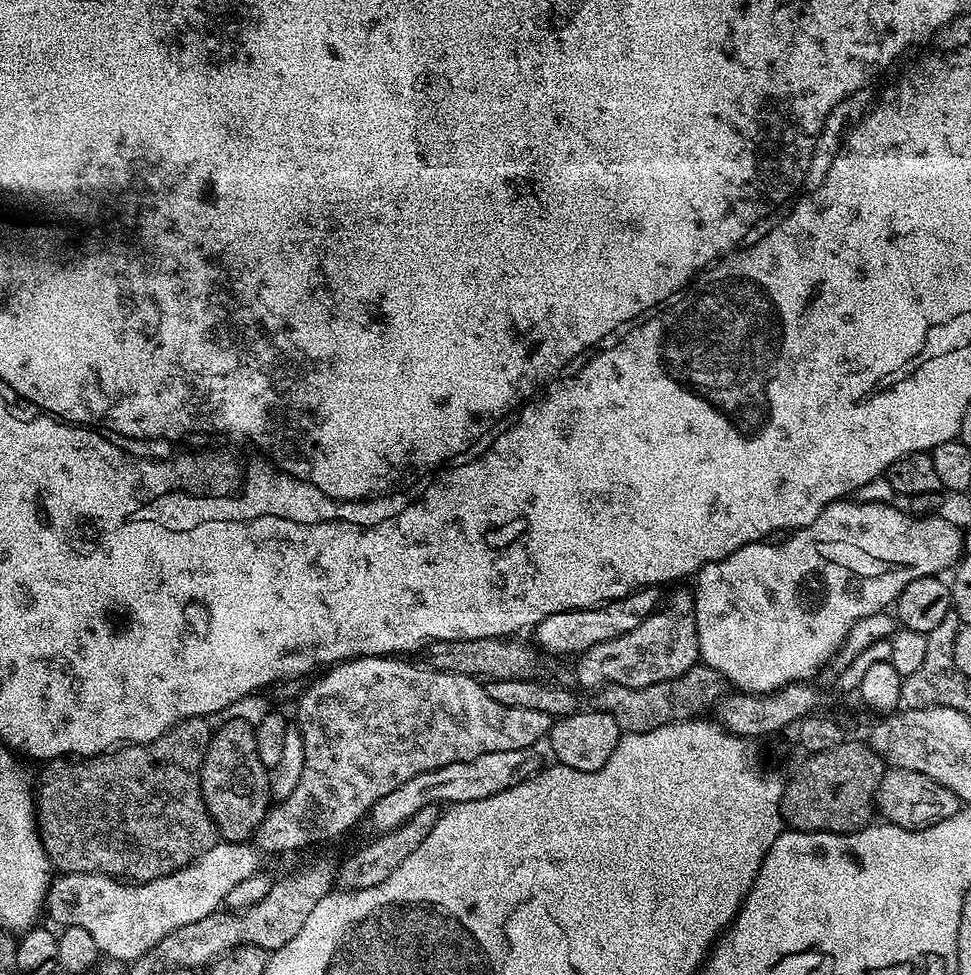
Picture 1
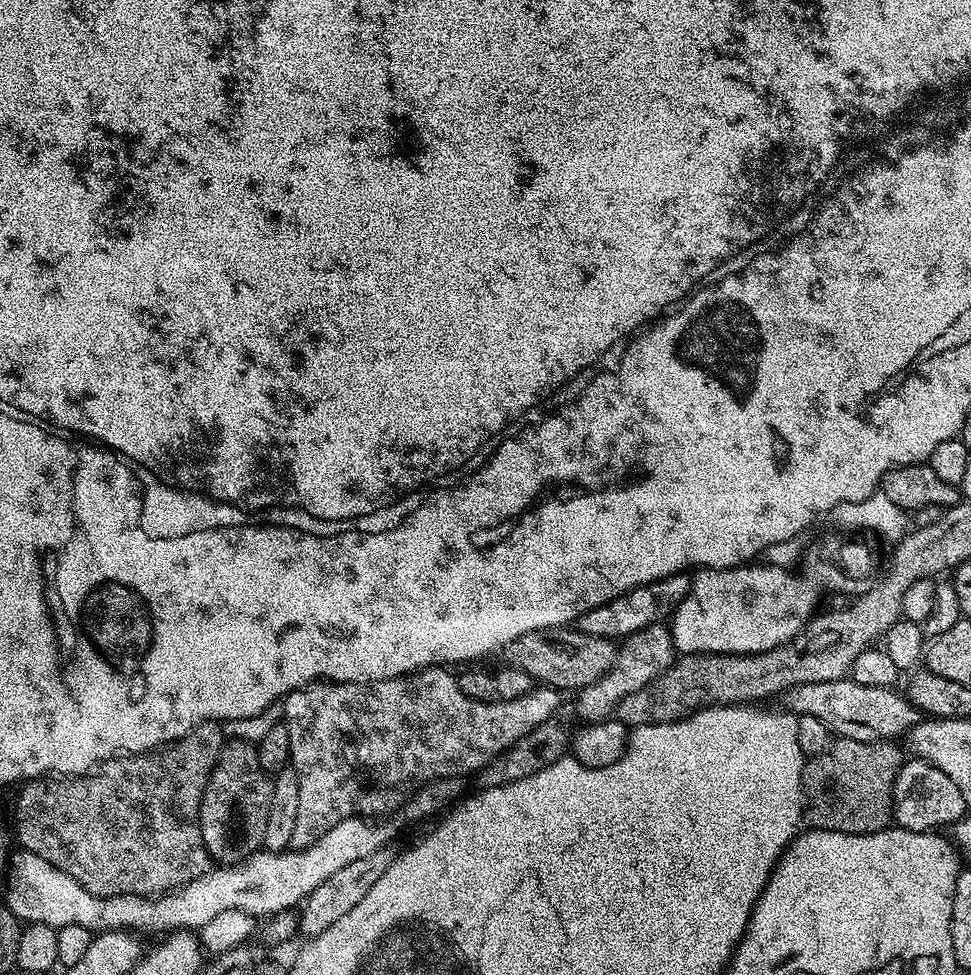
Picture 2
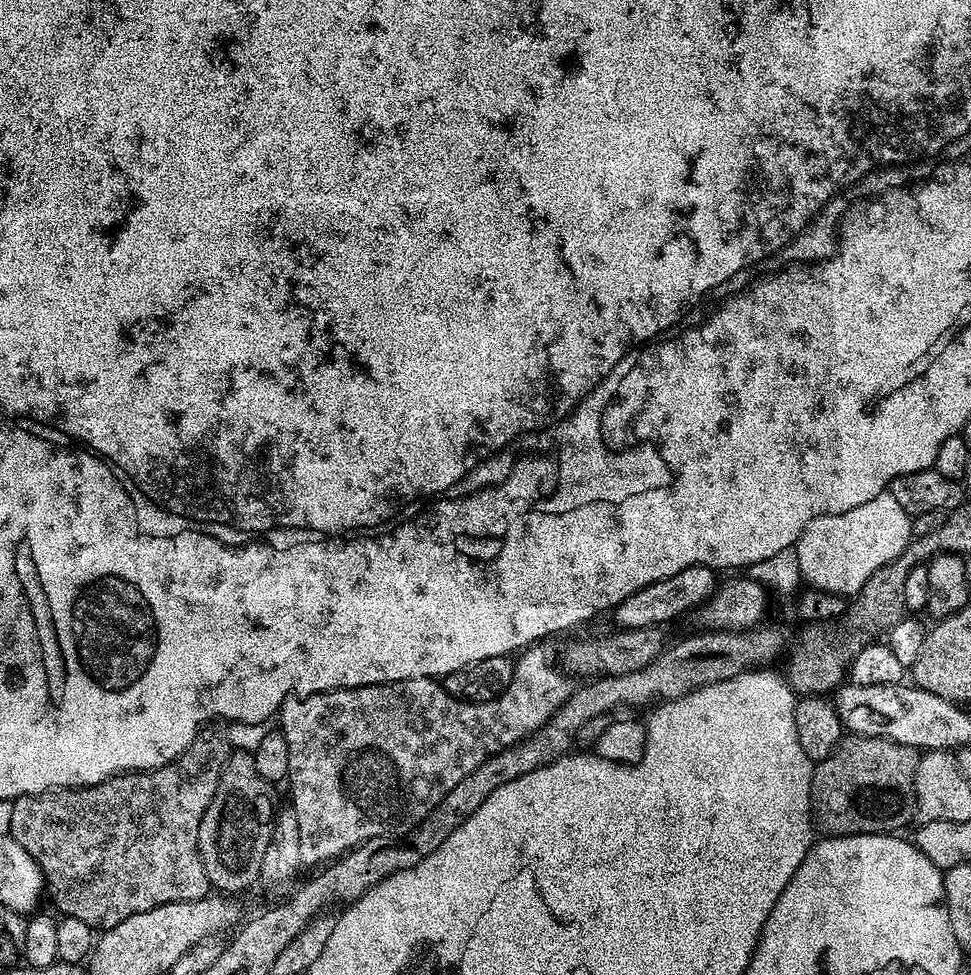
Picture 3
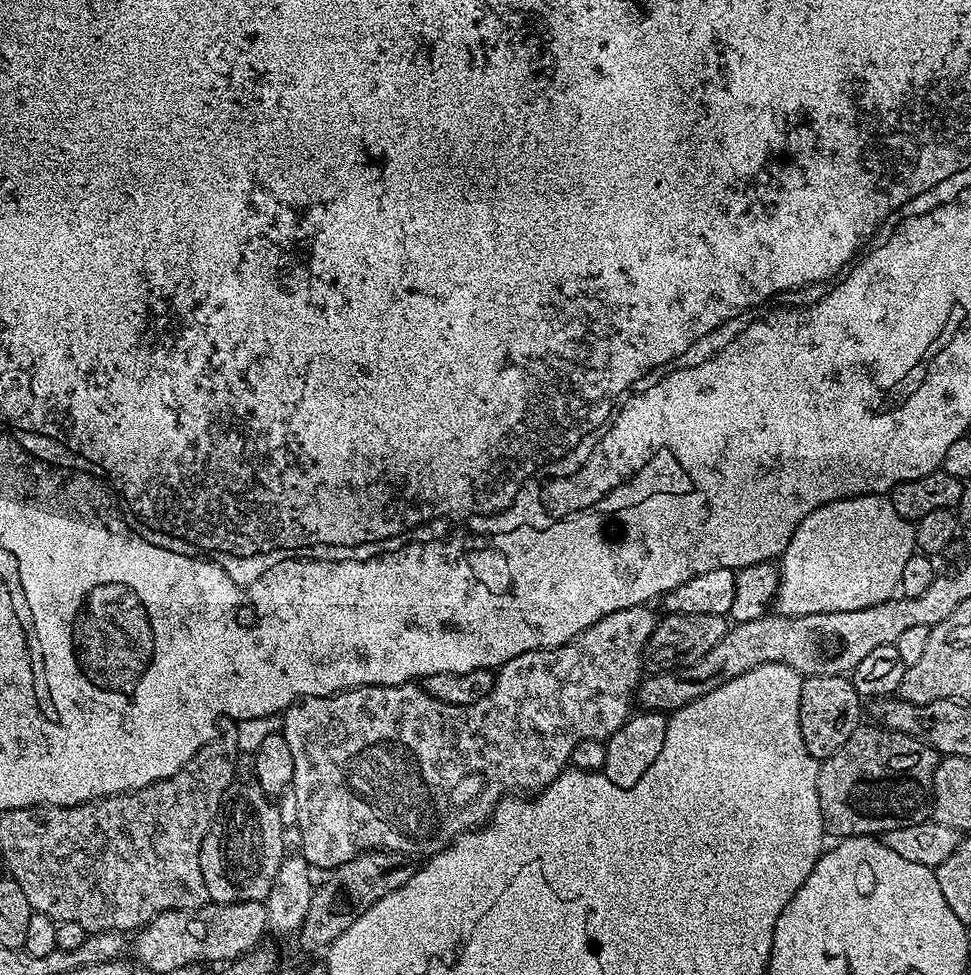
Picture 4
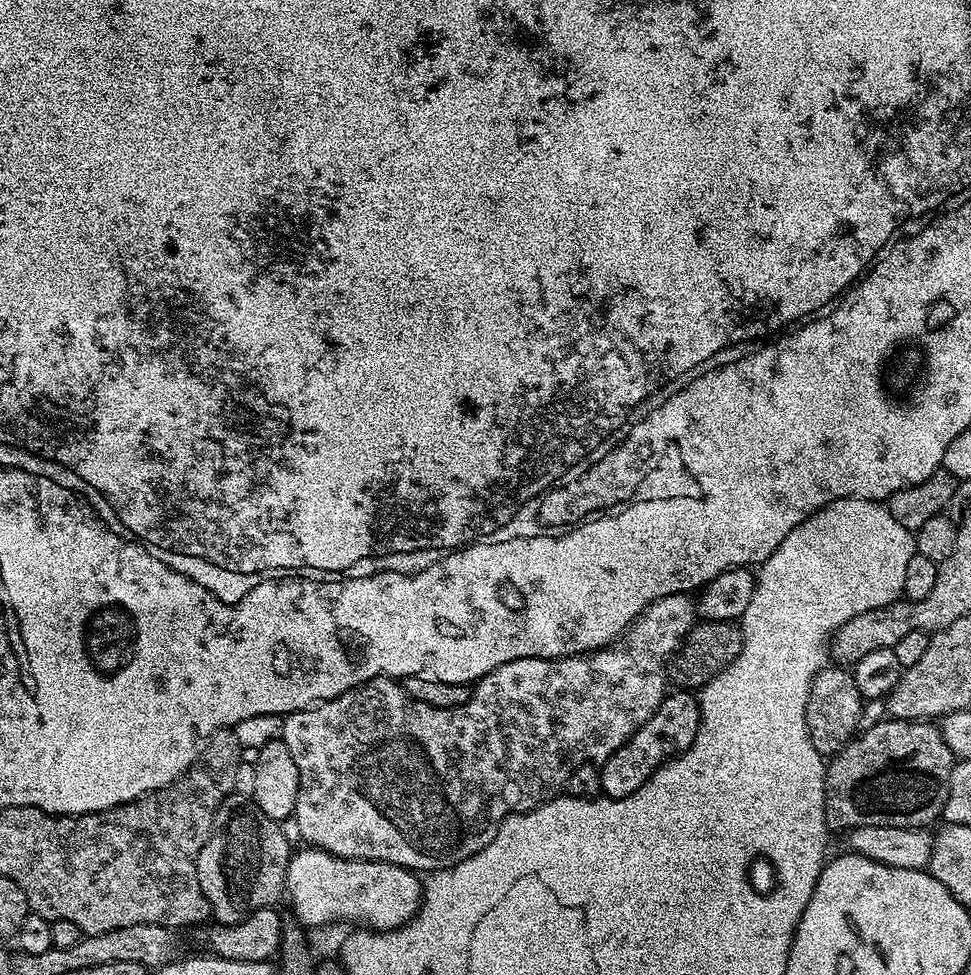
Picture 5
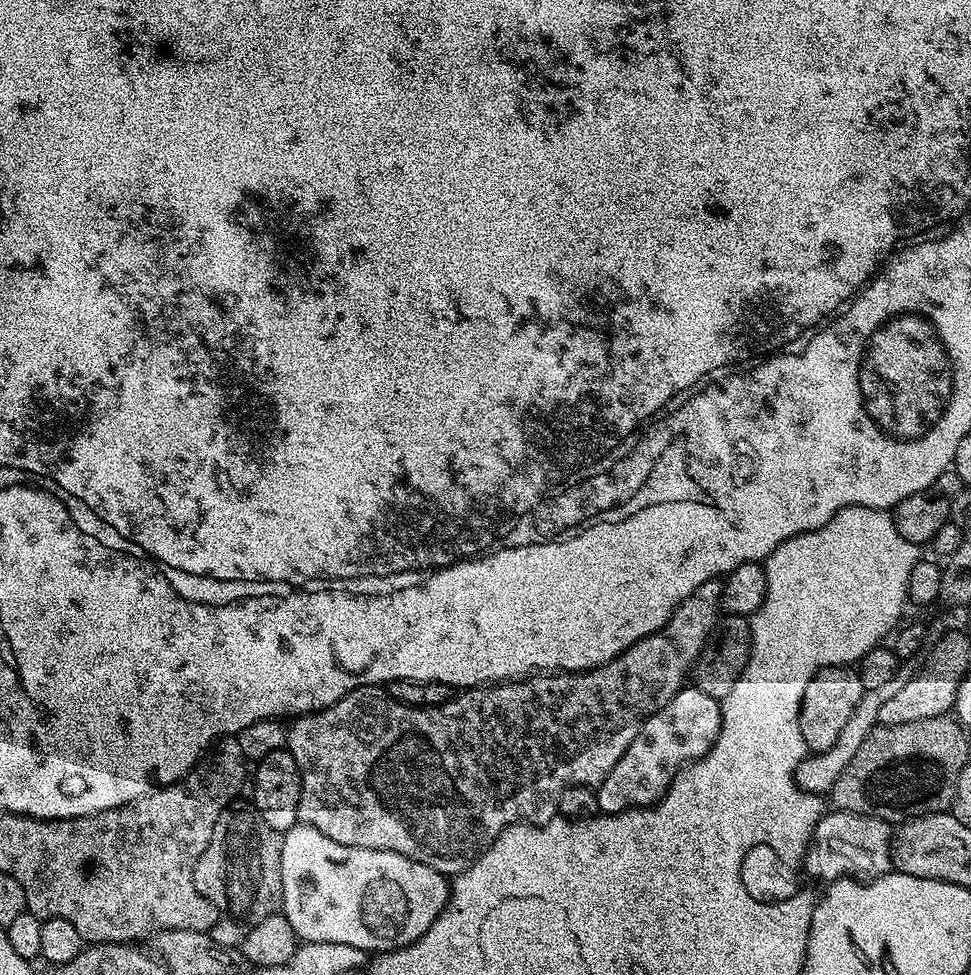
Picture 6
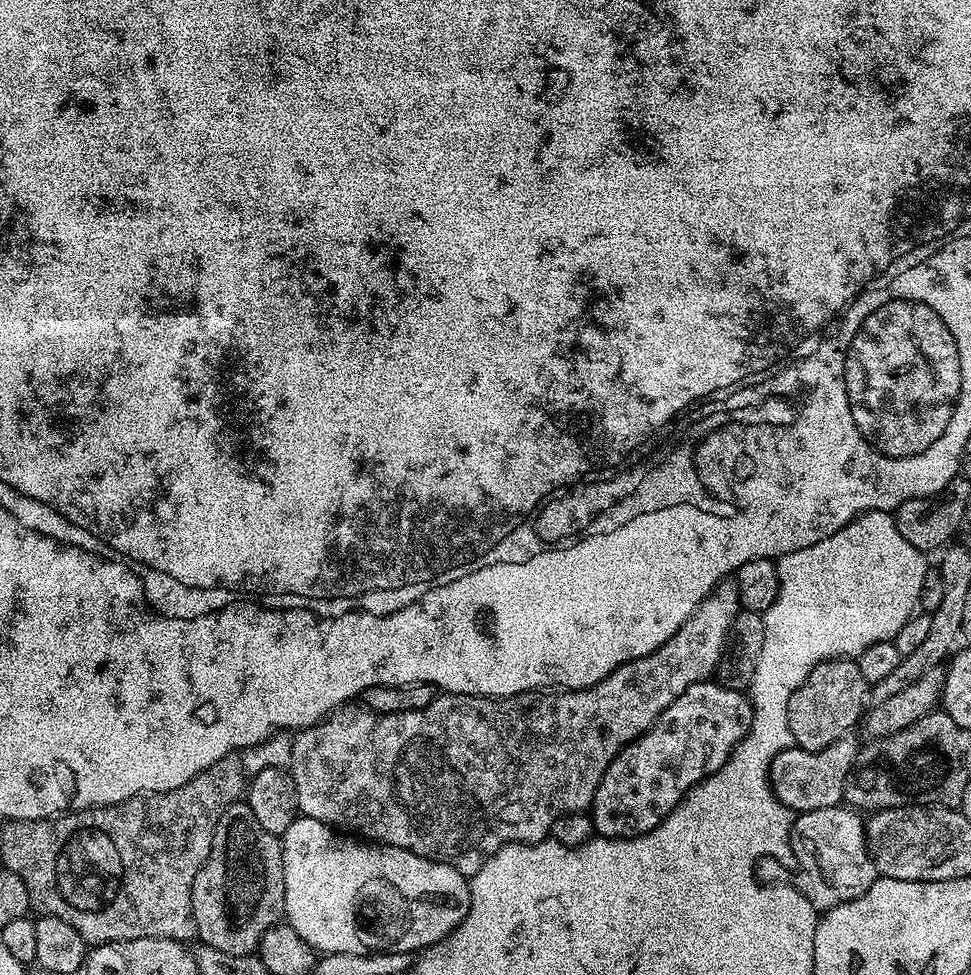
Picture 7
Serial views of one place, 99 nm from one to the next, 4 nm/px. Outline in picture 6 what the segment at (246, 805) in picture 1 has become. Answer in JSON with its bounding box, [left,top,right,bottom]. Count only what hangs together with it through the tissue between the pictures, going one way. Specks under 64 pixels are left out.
[194,806,283,950]

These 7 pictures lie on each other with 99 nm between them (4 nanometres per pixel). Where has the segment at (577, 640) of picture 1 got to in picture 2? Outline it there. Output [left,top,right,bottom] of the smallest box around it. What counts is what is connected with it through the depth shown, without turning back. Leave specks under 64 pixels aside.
[578,572,692,642]

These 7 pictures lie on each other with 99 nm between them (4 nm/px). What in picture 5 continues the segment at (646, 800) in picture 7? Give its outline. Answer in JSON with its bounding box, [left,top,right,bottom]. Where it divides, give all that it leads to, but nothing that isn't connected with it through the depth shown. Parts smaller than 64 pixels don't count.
[600,690,700,800]

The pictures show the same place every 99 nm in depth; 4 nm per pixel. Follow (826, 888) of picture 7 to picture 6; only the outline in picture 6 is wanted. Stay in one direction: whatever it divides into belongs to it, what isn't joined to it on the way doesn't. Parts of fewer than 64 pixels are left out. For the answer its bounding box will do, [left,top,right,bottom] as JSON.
[806,810,894,882]

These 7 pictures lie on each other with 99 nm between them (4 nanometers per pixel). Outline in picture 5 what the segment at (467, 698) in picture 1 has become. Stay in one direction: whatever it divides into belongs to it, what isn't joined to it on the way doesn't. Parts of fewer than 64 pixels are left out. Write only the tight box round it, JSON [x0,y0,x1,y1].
[282,592,698,874]

